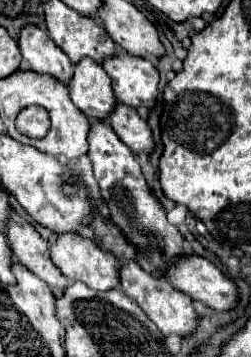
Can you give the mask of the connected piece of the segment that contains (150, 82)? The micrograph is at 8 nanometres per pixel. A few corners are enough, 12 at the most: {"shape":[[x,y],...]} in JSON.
{"shape":[[121,52],[105,58],[117,102],[153,110],[159,72]]}

